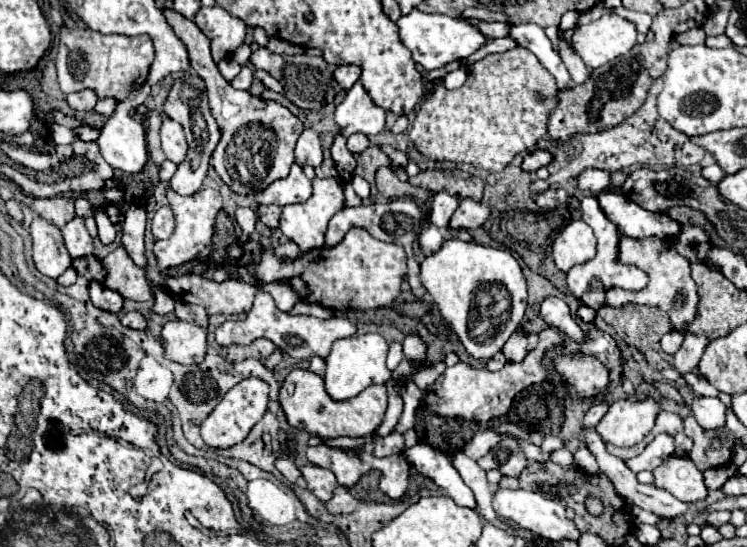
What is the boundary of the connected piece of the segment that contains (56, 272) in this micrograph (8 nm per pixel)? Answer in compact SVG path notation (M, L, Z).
M36 217L30 225L30 233L34 239L34 263L36 269L52 279L58 279L72 263L66 245L62 243L62 231L54 227L48 219Z

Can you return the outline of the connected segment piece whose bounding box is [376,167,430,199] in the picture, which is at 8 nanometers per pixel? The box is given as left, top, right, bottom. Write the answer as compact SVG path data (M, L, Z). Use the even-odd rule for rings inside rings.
M380 167L376 171L376 187L384 197L390 197L390 199L402 197L402 195L408 195L414 199L426 199L426 195L430 195L430 191L426 189L414 187L408 181L400 181L390 167Z

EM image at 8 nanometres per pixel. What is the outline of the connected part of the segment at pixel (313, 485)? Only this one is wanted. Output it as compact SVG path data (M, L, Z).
M306 465L300 469L306 483L308 483L308 489L320 499L320 501L328 501L330 495L334 493L334 487L338 487L338 481L334 477L334 473L330 469L324 469L324 467L316 467L316 465Z

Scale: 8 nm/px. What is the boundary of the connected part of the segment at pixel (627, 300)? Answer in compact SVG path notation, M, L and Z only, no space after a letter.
M624 237L620 241L620 261L622 263L632 263L638 265L642 271L648 273L650 283L646 289L632 293L632 291L622 291L622 289L612 289L606 293L606 305L618 309L624 305L648 305L648 307L660 307L662 311L668 313L672 325L676 331L686 333L684 327L686 323L690 323L696 315L698 306L698 295L696 295L696 283L690 277L690 263L678 255L678 251L674 249L672 241L666 239L630 239Z

